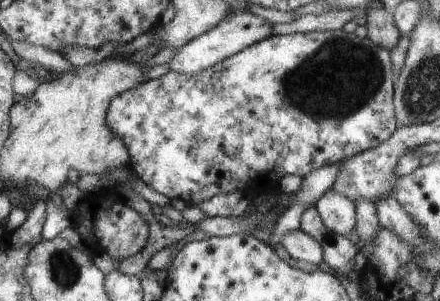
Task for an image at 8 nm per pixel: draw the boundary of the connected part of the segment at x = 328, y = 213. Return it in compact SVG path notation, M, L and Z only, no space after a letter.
M330 189L314 204L322 224L335 235L349 238L355 231L357 212L355 203Z

